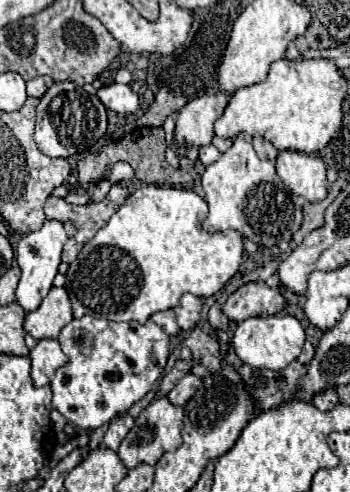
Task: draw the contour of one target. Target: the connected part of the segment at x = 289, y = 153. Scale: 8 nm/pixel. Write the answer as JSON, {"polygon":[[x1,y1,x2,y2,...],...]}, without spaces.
{"polygon":[[282,150,276,158,280,180,308,202,320,202,328,194,326,164,318,156,308,156,294,150]]}

